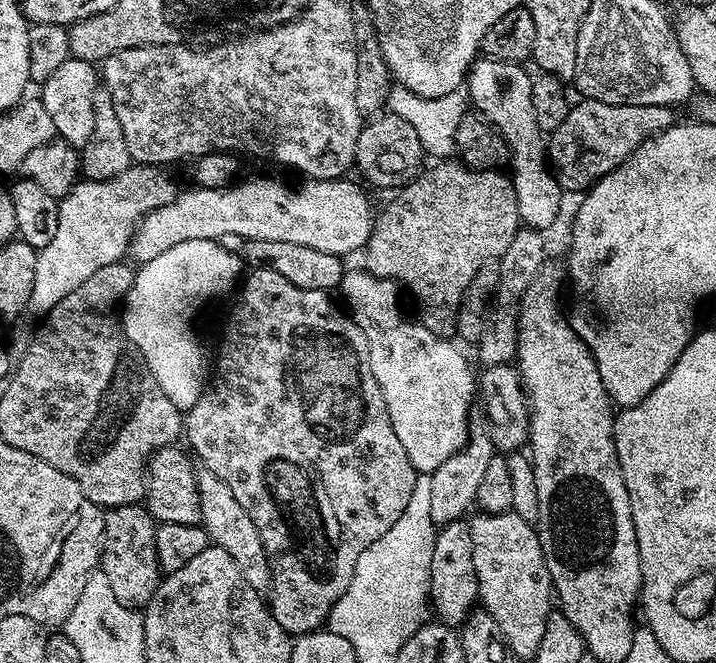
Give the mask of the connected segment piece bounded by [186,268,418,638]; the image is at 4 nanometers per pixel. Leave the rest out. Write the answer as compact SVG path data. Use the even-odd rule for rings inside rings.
M253 268L243 277L235 296L236 301L220 332L220 349L216 352L216 360L214 356L210 383L198 402L194 402L194 406L186 412L187 447L207 471L213 472L218 479L226 482L226 486L230 486L234 498L238 498L238 506L242 506L242 510L250 514L250 522L254 522L258 538L262 538L272 575L272 587L267 593L266 603L272 609L272 617L276 619L278 626L282 626L289 637L295 638L325 627L330 610L338 602L338 598L346 594L346 586L350 586L350 578L354 578L358 554L362 554L362 550L366 550L370 542L378 542L378 538L382 538L382 534L386 534L386 530L390 530L390 526L398 522L398 517L409 511L410 494L414 491L418 473L410 458L406 458L406 450L402 450L402 442L398 442L394 426L390 426L390 414L386 410L382 390L378 390L378 382L374 382L374 374L370 370L366 338L351 318L332 305L333 297L329 293L302 290L302 286L286 282L286 278L282 278L282 274L274 274L274 270Z

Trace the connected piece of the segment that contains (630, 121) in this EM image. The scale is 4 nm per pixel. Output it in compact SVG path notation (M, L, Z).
M581 99L573 103L566 119L562 121L562 126L555 128L547 137L548 163L565 193L587 193L593 184L597 184L603 176L610 174L619 164L632 157L632 152L638 150L640 140L648 140L651 136L665 132L678 120L678 116L672 113L675 111L662 104L639 109L638 115L632 110L625 111L628 112L624 116L625 140L616 144L616 124L612 121L612 112L614 108L611 104L601 100Z

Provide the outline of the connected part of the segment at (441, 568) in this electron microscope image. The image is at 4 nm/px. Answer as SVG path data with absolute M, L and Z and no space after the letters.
M467 519L455 520L443 525L436 532L434 550L430 558L430 582L428 595L430 608L435 619L441 624L459 626L464 623L469 612L477 607L480 594L478 574L474 574L474 542Z

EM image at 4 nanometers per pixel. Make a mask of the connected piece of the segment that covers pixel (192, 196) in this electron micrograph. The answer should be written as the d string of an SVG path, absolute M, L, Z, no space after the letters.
M260 176L231 186L196 186L193 192L181 191L166 206L146 213L132 233L127 255L142 265L170 250L170 246L178 246L178 242L220 242L225 234L236 234L244 241L267 238L269 242L294 242L348 258L351 252L359 253L364 248L374 223L373 217L368 217L367 194L350 181L305 179L301 188L291 188L280 180Z

